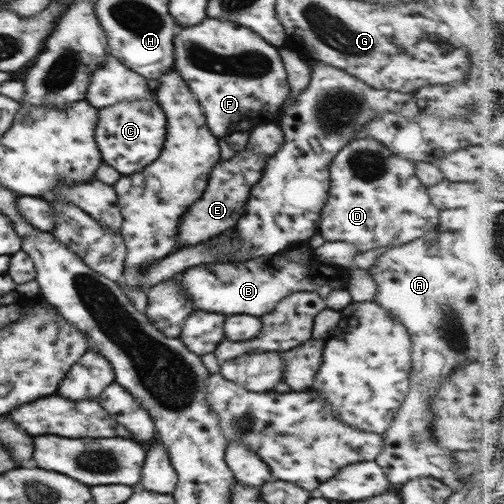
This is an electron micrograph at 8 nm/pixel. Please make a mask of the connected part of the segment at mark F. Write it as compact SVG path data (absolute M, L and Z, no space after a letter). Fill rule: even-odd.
M208 17L196 26L182 28L180 33L174 37L173 43L175 44L174 67L177 68L177 72L180 73L193 94L196 94L200 106L204 108L206 122L212 134L222 138L233 132L275 122L276 112L281 109L291 89L278 47L272 46L247 27L228 20Z

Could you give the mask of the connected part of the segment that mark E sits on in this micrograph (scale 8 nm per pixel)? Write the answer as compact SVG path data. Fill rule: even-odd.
M245 148L244 151L237 151L236 156L228 160L218 161L218 164L212 168L202 196L193 205L189 205L189 210L180 217L180 230L178 230L180 249L196 246L204 240L212 240L236 227L238 219L245 210L244 203L250 196L251 186L254 186L263 175L267 159L268 156ZM242 152L244 152L244 158L242 158Z

